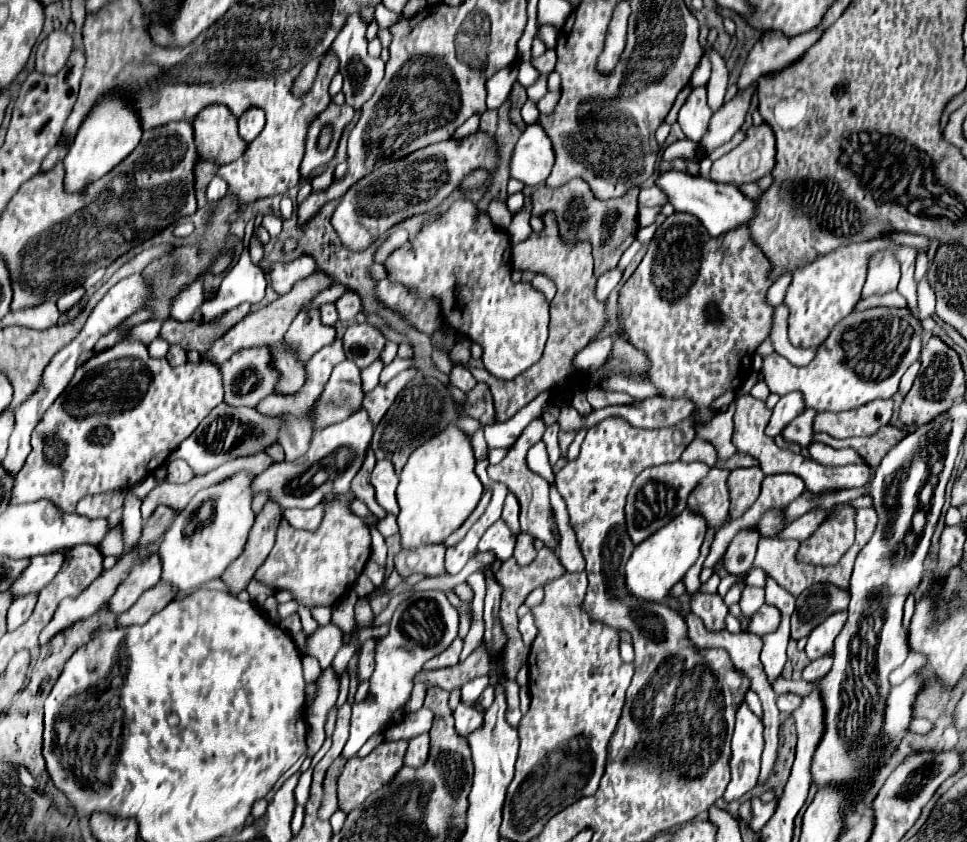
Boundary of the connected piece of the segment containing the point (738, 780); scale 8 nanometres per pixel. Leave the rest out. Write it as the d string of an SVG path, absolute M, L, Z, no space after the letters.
M741 703L737 709L737 723L731 741L731 781L723 795L725 801L743 799L753 789L759 777L763 747L763 719L757 717L747 703Z

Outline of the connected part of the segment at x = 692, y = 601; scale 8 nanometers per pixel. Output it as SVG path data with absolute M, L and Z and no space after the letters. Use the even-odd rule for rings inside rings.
M695 591L689 595L689 607L691 607L691 613L695 613L697 617L703 619L707 629L723 629L725 627L727 605L719 593Z

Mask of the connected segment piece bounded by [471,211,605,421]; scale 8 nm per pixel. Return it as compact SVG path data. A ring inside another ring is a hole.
M549 211L549 213L541 215L541 219L547 221L549 227L541 233L533 233L527 241L513 245L511 259L513 259L515 269L543 273L549 279L553 279L557 285L557 295L551 301L549 339L547 339L543 357L533 367L529 367L527 371L523 371L519 377L515 377L511 381L495 379L485 369L471 367L475 379L485 381L491 387L491 393L495 399L495 409L497 409L497 421L511 419L521 407L525 407L531 399L535 399L545 389L551 389L553 395L557 395L559 391L561 393L571 391L571 385L577 383L575 375L571 373L573 355L577 351L581 351L605 323L605 303L595 299L597 277L591 271L591 245L587 241L571 243L561 233L557 233L559 223L555 219L555 213Z

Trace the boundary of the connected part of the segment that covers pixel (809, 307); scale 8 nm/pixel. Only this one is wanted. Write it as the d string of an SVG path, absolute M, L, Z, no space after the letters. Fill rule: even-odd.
M873 239L867 243L851 243L847 247L839 247L827 255L821 255L813 263L797 269L793 273L793 281L787 287L783 303L789 309L789 341L795 347L813 347L823 343L827 335L833 331L833 327L845 319L857 301L861 299L861 289L867 277L867 265L869 259L877 251L893 251L895 259L901 263L901 279L897 290L907 299L907 308L915 310L917 307L917 282L914 278L915 259L917 249L909 245L895 243L891 239Z

